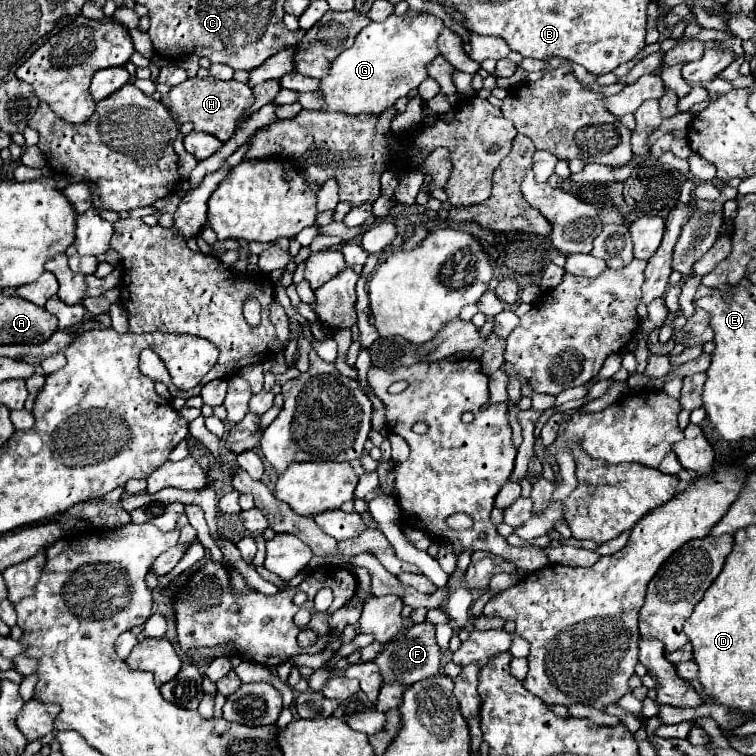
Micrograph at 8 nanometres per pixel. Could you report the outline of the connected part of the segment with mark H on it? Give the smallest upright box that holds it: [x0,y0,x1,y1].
[162,76,254,142]

